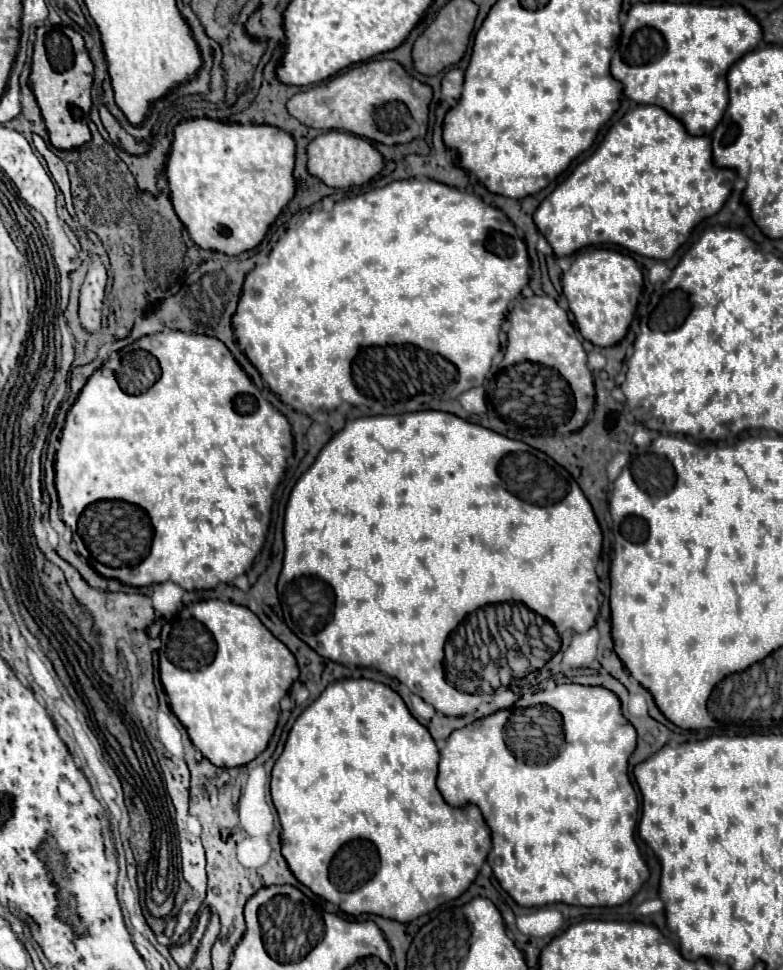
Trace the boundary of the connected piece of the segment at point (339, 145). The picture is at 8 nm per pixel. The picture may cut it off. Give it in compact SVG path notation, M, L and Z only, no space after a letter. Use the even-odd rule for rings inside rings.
M336 130L316 136L308 144L306 154L308 154L308 162L306 162L308 172L330 188L360 186L368 182L370 178L374 178L374 174L378 174L384 166L384 158L368 140L348 134L348 132L336 132ZM374 158L376 158L376 172L374 172Z

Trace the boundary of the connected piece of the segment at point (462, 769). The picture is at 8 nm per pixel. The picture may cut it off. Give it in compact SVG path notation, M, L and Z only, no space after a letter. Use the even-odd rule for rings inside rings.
M564 684L556 686L556 690L550 694L548 706L536 706L536 708L506 708L498 710L486 718L480 718L460 730L454 730L446 746L440 750L440 772L436 786L442 794L442 798L454 806L454 808L466 808L468 804L474 804L480 808L490 834L492 834L492 850L488 854L488 864L492 866L492 872L498 880L498 884L514 898L520 906L546 906L546 904L570 904L570 906L618 906L628 902L638 888L648 878L648 866L640 858L640 850L634 840L634 830L638 824L638 800L636 792L628 778L628 756L636 748L636 730L634 726L622 716L620 712L620 700L614 692L600 688L600 686L580 686L580 684Z

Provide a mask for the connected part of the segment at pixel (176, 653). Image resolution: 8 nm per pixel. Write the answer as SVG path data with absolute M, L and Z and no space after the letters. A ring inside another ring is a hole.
M204 600L184 606L168 620L160 634L162 648L158 650L160 682L170 702L170 710L186 728L190 742L214 766L234 768L244 766L268 748L280 714L280 700L286 696L292 682L298 678L296 658L276 640L254 612L246 606L222 600Z

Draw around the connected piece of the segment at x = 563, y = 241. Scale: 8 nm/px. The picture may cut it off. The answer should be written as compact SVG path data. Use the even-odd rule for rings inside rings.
M636 106L608 130L594 154L578 164L574 172L542 200L534 212L534 224L560 258L586 246L618 244L646 258L668 260L688 240L696 224L722 208L734 180L734 170L712 164L710 138L690 136L674 116L658 106Z

